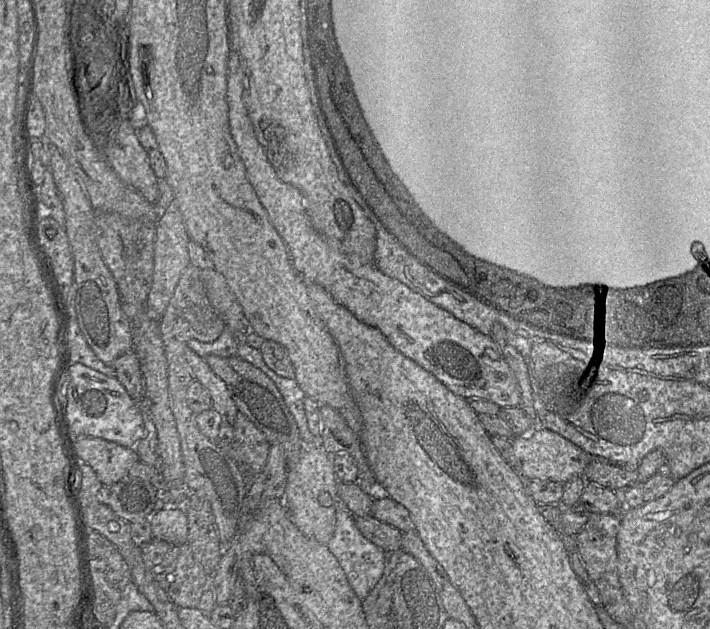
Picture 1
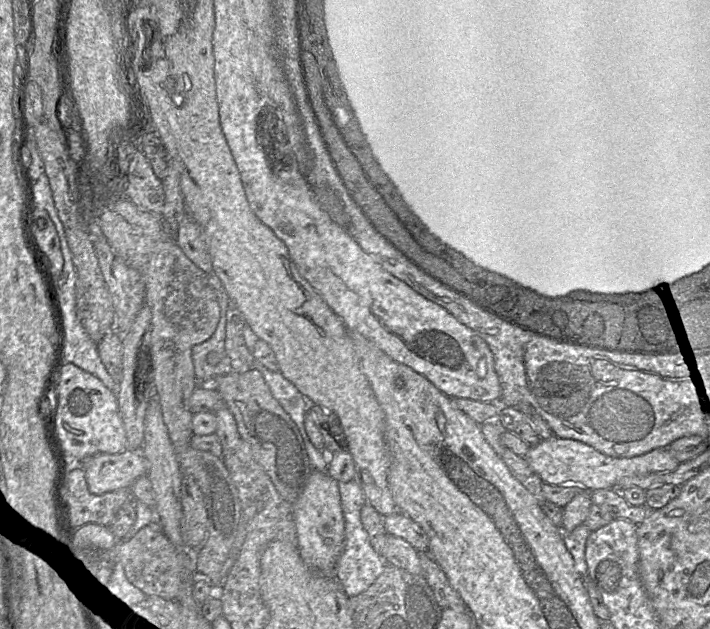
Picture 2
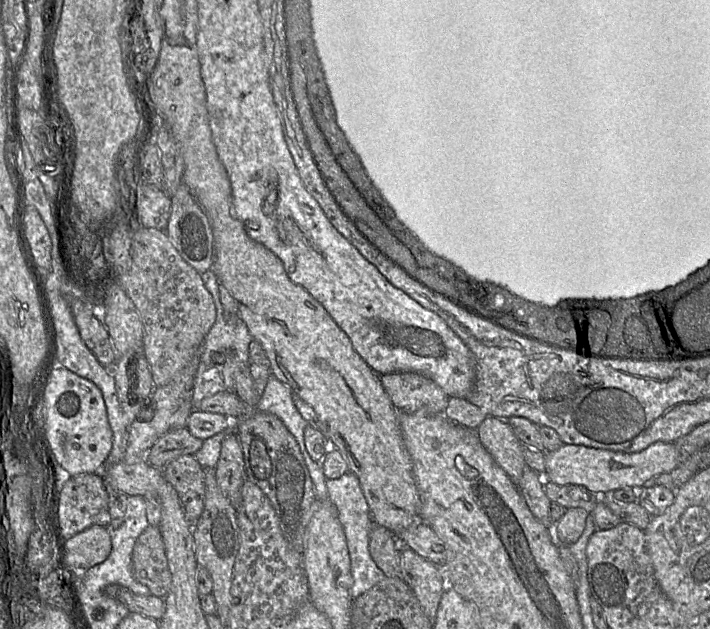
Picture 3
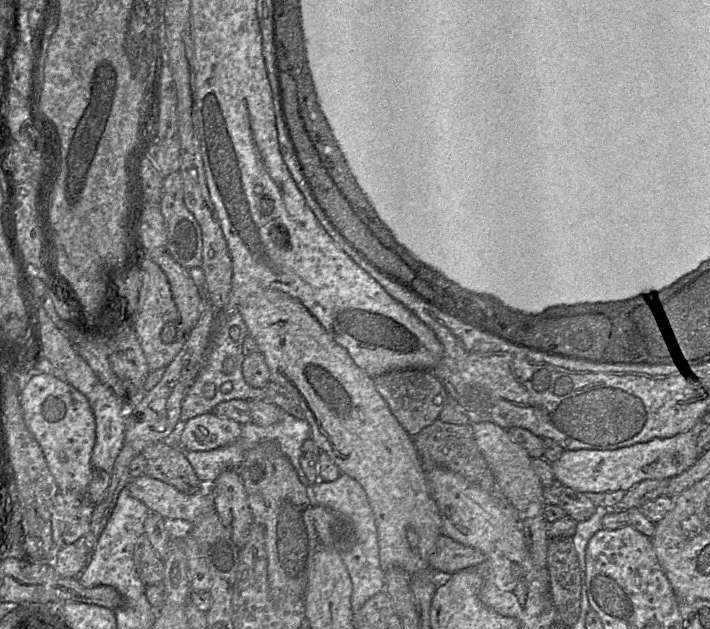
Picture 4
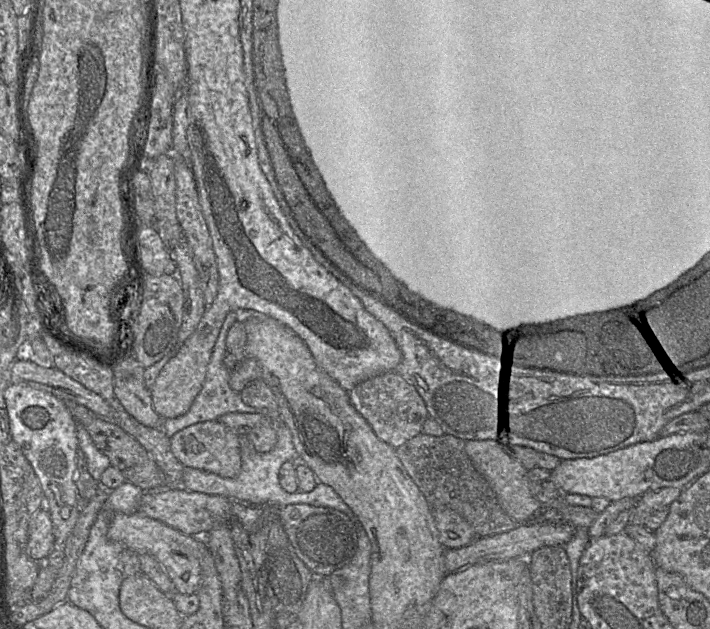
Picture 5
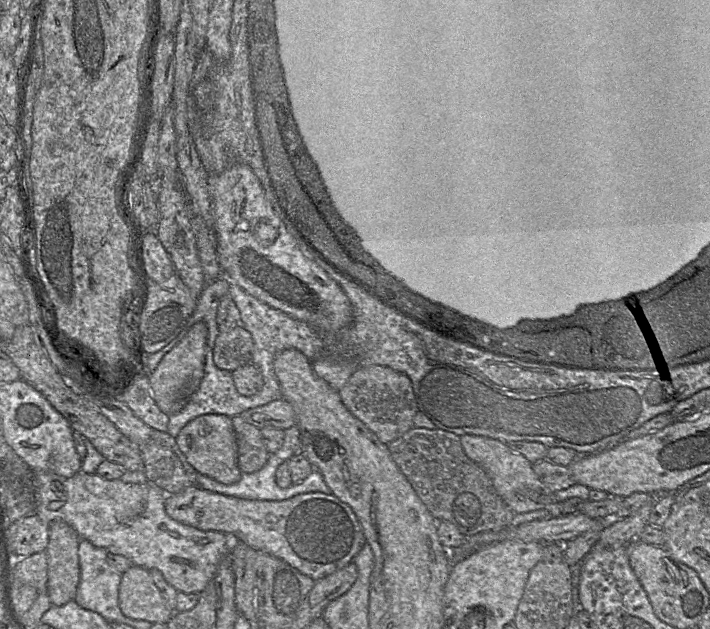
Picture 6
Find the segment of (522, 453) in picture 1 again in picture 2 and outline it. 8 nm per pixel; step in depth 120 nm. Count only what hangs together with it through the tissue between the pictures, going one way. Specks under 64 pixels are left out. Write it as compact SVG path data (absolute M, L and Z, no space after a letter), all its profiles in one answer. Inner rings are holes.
M555 435L540 440L535 446L530 446L524 458L543 482L551 485L582 486L589 491L613 489L623 477L670 472L679 465L668 449L664 448L654 449L632 458L613 458L583 442L562 439Z

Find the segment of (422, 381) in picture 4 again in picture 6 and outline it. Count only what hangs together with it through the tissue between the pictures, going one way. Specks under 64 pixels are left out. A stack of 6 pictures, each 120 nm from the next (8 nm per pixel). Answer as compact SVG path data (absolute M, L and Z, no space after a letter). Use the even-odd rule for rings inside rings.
M386 366L359 367L339 390L339 395L351 414L363 422L385 445L414 428L419 407L412 382L403 373Z

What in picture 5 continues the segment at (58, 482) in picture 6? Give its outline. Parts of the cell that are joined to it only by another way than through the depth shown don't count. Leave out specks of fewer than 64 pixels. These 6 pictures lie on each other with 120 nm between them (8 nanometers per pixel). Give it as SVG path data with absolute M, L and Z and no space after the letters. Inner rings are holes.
M141 511L133 514L113 515L107 532L108 539L121 542L139 555L154 556L165 568L178 593L196 593L201 581L201 555L207 547L205 536L192 536L145 515Z

